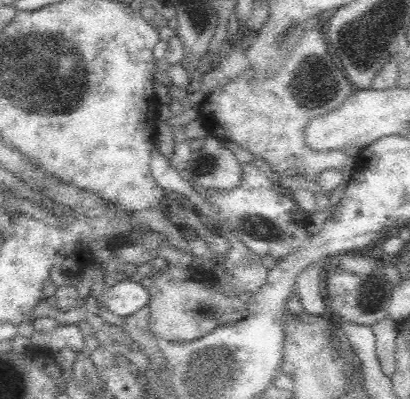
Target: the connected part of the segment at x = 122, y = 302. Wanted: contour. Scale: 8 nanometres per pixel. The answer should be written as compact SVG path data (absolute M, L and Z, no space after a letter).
M132 276L130 280L120 280L112 288L110 286L106 288L104 306L108 306L108 310L112 310L112 314L116 316L126 318L148 304L150 304L150 292L138 282L136 276Z

